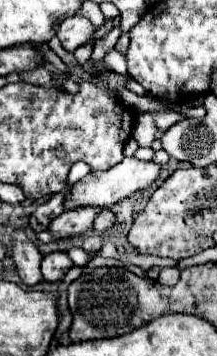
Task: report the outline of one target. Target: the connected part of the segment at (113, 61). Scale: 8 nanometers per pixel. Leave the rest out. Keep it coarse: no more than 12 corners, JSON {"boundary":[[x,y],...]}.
{"boundary":[[117,49],[105,55],[111,71],[127,75],[125,55]]}

